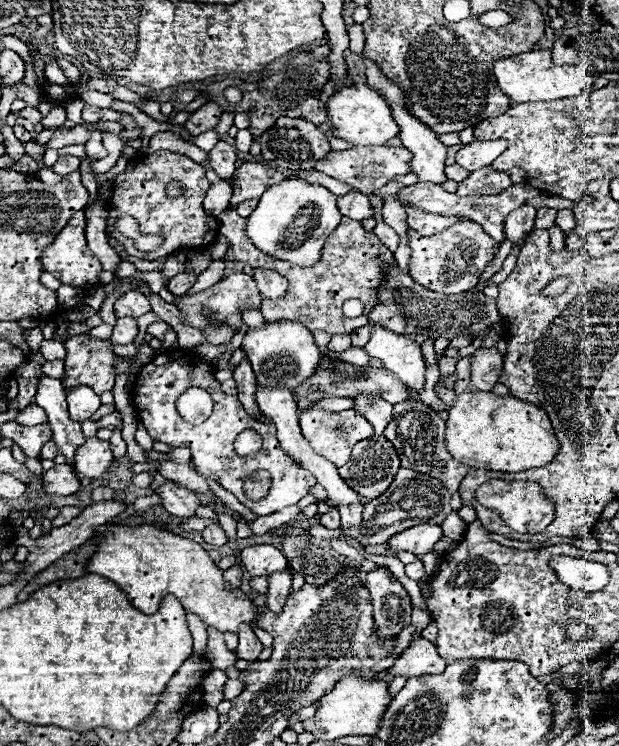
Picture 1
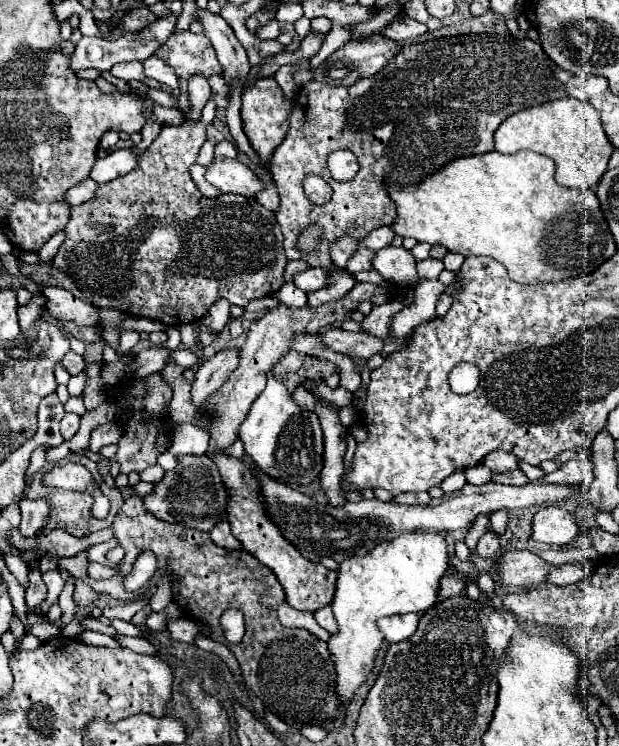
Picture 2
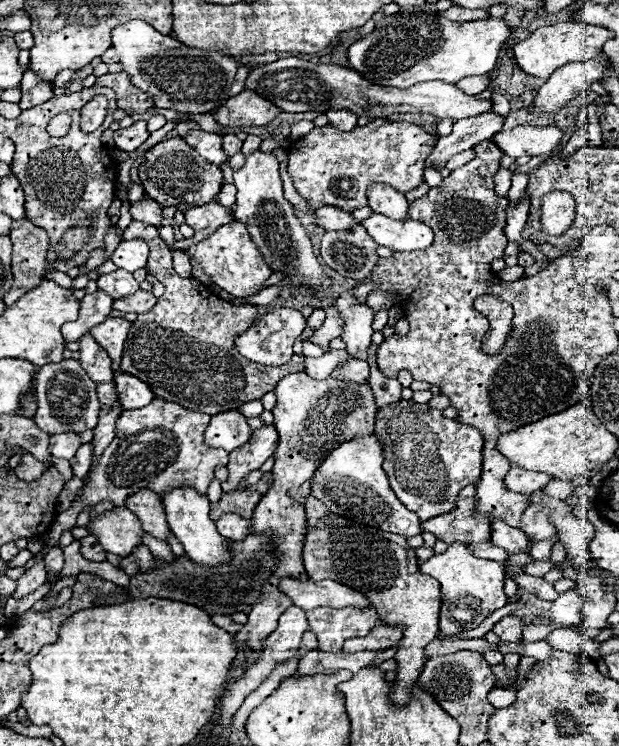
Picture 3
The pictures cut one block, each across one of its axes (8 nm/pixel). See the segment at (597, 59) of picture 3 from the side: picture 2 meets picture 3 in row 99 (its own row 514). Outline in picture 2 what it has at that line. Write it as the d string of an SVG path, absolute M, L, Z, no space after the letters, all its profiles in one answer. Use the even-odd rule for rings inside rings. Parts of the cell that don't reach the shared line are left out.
M546 506L534 514L532 538L544 544L566 546L578 534L578 520L560 506Z

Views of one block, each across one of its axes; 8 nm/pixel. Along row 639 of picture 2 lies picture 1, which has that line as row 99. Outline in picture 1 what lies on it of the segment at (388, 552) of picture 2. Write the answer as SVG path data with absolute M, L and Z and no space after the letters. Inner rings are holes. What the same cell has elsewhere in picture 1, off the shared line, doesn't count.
M352 84L350 88L336 92L326 102L326 108L328 108L328 118L332 116L332 126L336 128L336 136L356 146L386 144L388 140L400 134L400 128L392 118L392 112L384 102L384 98L378 92L370 90L366 84Z

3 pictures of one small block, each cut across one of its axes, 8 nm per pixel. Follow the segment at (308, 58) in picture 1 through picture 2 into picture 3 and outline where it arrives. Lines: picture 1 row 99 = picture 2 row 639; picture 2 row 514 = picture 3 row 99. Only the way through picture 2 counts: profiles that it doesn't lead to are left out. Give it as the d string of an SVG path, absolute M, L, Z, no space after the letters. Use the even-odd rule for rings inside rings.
M118 72L118 74L104 74L96 80L96 86L106 86L110 90L114 90L116 98L118 98L118 108L124 110L126 114L144 114L150 108L154 108L154 102L150 102L150 96L142 90L138 90L126 72Z

